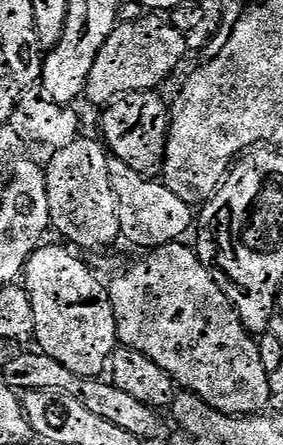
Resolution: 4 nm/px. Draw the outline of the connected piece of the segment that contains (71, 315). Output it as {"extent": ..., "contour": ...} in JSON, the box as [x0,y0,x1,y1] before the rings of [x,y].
{"extent":[21,238,113,372],"contour":[[[58,238],[38,240],[27,261],[23,264],[21,283],[23,294],[31,311],[33,336],[39,339],[38,347],[49,353],[54,360],[69,366],[69,370],[91,372],[100,367],[113,344],[111,321],[102,303],[87,300],[75,280],[66,280],[59,272],[83,272],[88,261],[74,248]]]}

